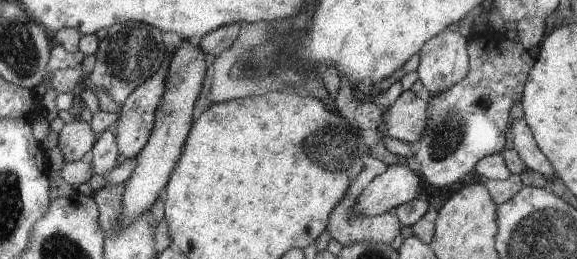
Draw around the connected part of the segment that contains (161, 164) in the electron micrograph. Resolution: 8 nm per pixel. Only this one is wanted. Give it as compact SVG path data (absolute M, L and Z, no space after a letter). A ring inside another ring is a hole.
M183 39L182 43L176 45L171 54L169 63L167 91L164 101L156 111L155 127L152 137L145 145L140 155L135 158L137 165L127 179L128 186L124 195L124 212L121 213L121 227L131 225L137 217L149 212L161 189L167 186L176 169L176 165L183 155L185 140L192 129L194 120L195 101L201 93L203 87L203 77L205 77L205 52L200 46L191 45L191 41Z

